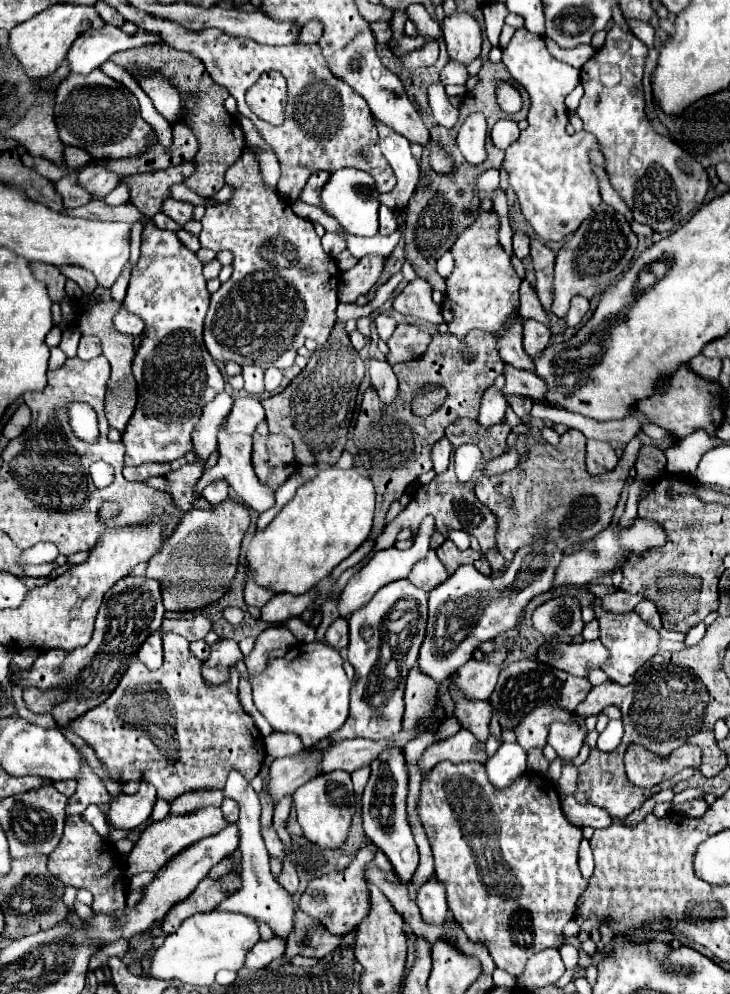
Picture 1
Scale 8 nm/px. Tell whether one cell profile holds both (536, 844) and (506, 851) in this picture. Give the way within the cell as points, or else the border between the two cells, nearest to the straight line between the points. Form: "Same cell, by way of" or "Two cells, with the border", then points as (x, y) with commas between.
Same cell, by way of (520, 839)

